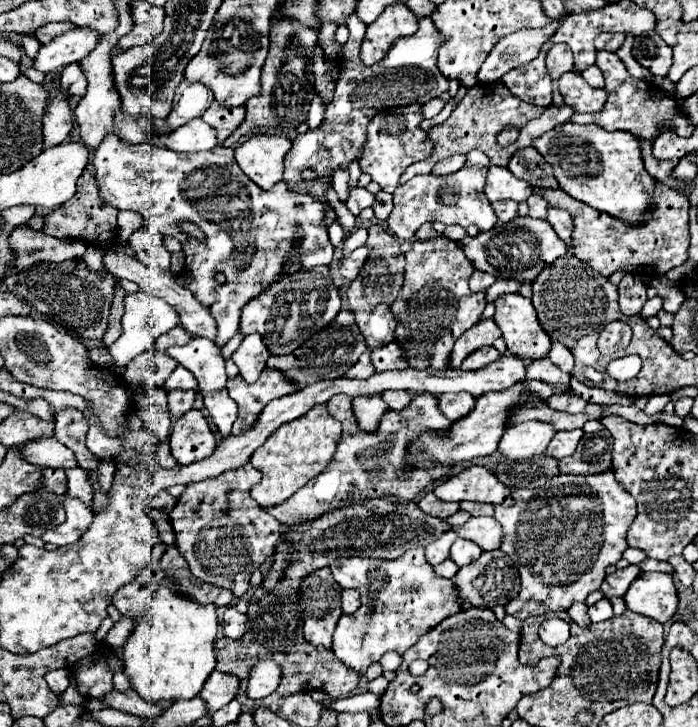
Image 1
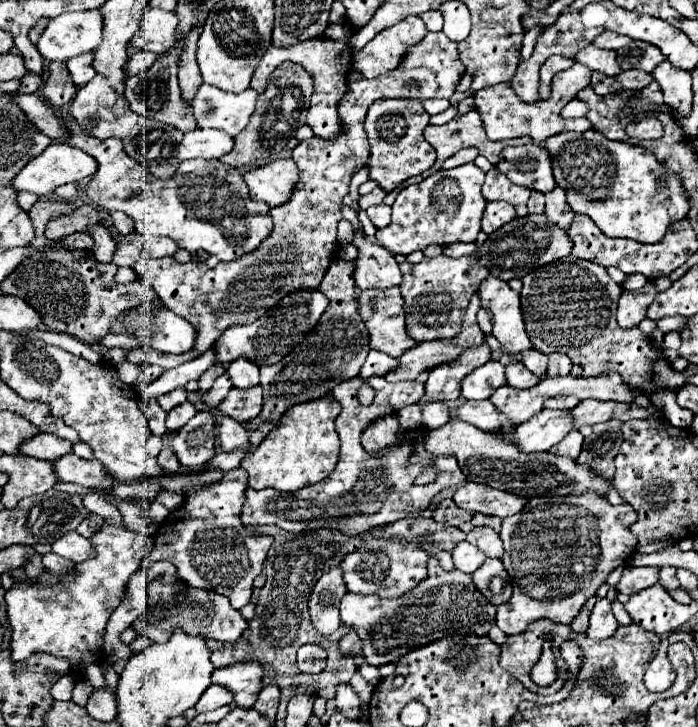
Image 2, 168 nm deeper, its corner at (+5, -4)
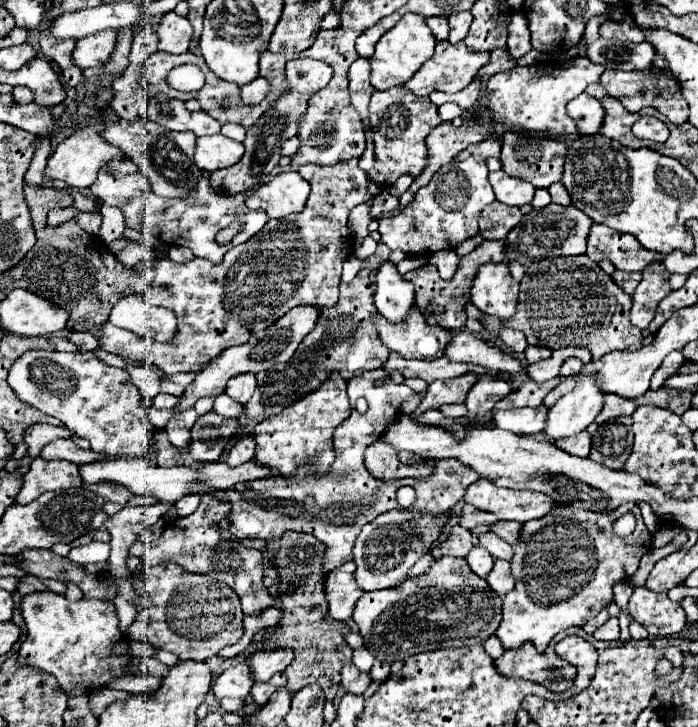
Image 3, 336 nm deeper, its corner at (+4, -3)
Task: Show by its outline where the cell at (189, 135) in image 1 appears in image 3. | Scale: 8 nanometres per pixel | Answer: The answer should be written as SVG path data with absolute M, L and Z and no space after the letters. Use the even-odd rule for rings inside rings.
M213 134L205 138L197 138L195 164L205 172L215 172L239 162L243 152L245 148L241 142L225 138L223 134Z

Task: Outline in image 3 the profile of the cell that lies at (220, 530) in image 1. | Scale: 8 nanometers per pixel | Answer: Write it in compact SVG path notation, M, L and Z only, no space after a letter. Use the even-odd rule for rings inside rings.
M203 496L201 498L201 504L199 508L191 514L191 516L185 516L185 518L173 518L167 528L163 530L161 538L153 540L147 554L141 558L143 560L143 566L157 566L157 564L165 564L165 562L175 562L179 566L183 566L187 572L193 572L193 574L211 574L211 576L217 576L219 580L227 582L241 598L241 604L243 604L243 612L245 614L261 614L263 610L275 606L273 602L273 596L269 594L269 590L265 588L263 584L263 556L259 550L251 550L251 548L245 548L241 546L239 542L233 542L233 540L225 540L221 536L221 528L217 526L219 520L227 518L229 514L229 506L223 504L223 502L217 502L215 498L211 496Z

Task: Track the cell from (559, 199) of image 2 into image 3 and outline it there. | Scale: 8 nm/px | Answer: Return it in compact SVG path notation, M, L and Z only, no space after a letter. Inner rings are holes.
M561 182L551 184L547 190L549 190L549 194L551 194L555 204L561 204L561 206L569 206L571 204L571 198L569 198L569 194L567 194L567 190L565 190L565 186Z

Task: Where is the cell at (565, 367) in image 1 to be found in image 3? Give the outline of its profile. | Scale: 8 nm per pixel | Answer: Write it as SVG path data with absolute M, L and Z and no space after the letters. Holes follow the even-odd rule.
M569 358L563 366L561 366L561 376L575 376L579 374L583 368L583 362L579 362L577 358Z

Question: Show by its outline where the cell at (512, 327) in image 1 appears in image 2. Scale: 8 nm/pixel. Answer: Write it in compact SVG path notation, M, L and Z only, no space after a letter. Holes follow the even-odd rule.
M488 277L482 281L480 301L492 315L492 335L502 343L508 353L522 353L532 349L532 343L524 329L520 295L508 287L506 281Z

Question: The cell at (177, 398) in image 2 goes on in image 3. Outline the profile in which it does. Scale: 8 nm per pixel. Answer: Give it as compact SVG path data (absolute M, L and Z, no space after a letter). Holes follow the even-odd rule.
M163 392L153 400L153 406L155 406L155 408L175 408L177 404L179 404L179 398L177 398L177 396L163 394Z

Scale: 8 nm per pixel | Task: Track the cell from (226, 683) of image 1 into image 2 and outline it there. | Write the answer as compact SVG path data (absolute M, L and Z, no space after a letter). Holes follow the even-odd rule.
M234 663L230 667L222 667L222 669L216 669L214 675L212 675L212 683L218 683L220 687L230 687L234 699L232 703L236 707L242 707L242 709L250 709L262 689L260 681L262 681L264 673L262 673L262 667L258 663Z

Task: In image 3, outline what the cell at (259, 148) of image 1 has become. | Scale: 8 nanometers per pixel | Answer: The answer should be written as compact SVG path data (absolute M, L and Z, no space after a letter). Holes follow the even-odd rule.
M299 172L277 174L271 182L247 194L249 210L265 210L269 218L285 218L287 214L303 210L311 186Z

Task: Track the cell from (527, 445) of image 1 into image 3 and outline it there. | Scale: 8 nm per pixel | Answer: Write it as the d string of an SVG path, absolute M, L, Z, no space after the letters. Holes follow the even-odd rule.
M597 372L581 374L573 392L559 398L559 402L549 408L545 434L553 440L563 436L575 436L583 432L601 412L605 392L599 390Z

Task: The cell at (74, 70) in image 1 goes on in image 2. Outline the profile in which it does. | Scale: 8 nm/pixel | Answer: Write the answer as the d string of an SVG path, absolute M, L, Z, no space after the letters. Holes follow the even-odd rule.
M84 53L84 55L72 57L72 59L66 61L66 67L68 67L70 77L72 77L72 81L74 81L76 87L86 85L96 75L94 69L92 69L92 59L94 59L92 53Z

